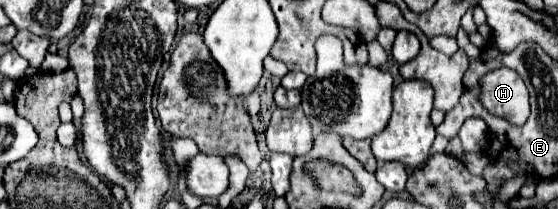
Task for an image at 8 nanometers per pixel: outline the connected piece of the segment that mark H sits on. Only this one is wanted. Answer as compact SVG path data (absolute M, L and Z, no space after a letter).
M498 68L482 78L480 100L490 114L504 118L512 126L522 126L530 114L526 84L510 68Z

